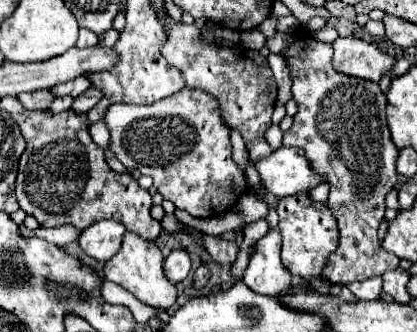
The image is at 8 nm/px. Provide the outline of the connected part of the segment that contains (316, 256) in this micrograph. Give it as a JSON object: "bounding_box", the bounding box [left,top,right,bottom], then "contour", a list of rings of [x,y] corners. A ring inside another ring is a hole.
{"bounding_box":[276,191,338,279],"contour":[[[300,191],[290,197],[282,197],[276,205],[278,211],[278,229],[282,233],[282,263],[294,277],[312,279],[322,273],[322,267],[328,255],[338,245],[338,229],[332,211],[326,203],[318,203],[310,197],[308,191]]]}

